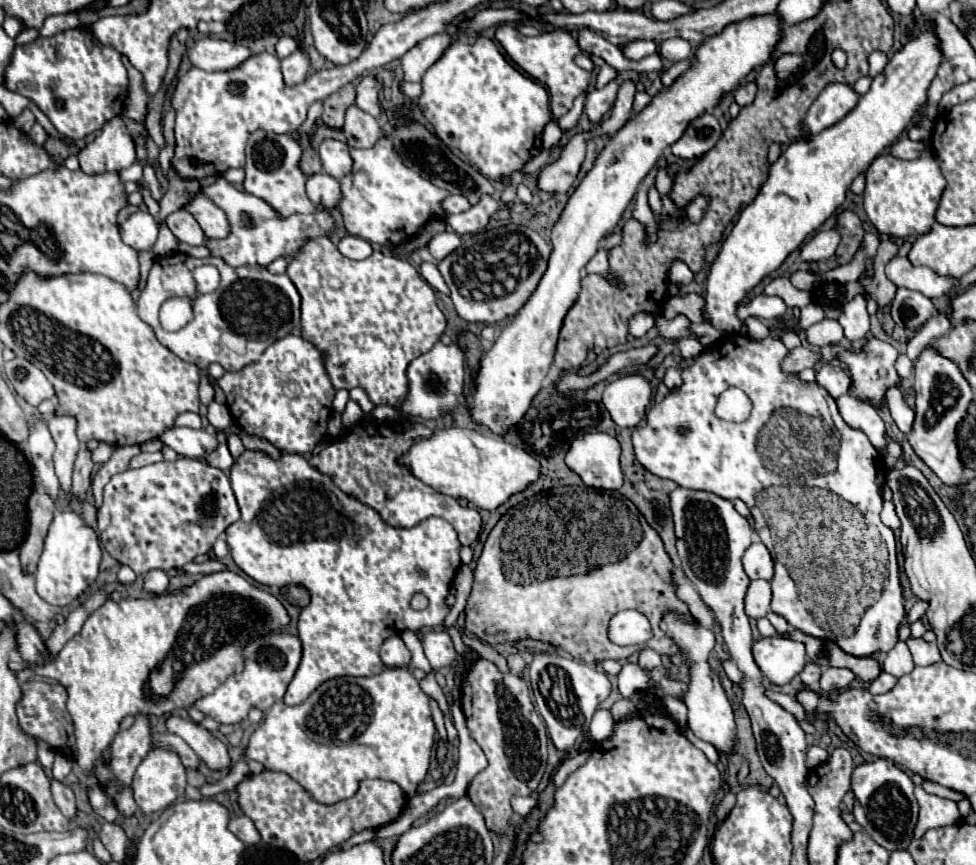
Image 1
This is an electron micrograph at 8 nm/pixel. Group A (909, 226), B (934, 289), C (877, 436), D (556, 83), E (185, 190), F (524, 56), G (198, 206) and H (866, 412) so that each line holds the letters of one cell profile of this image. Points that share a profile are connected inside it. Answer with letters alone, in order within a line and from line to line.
A
B
C H
D F
E
G

